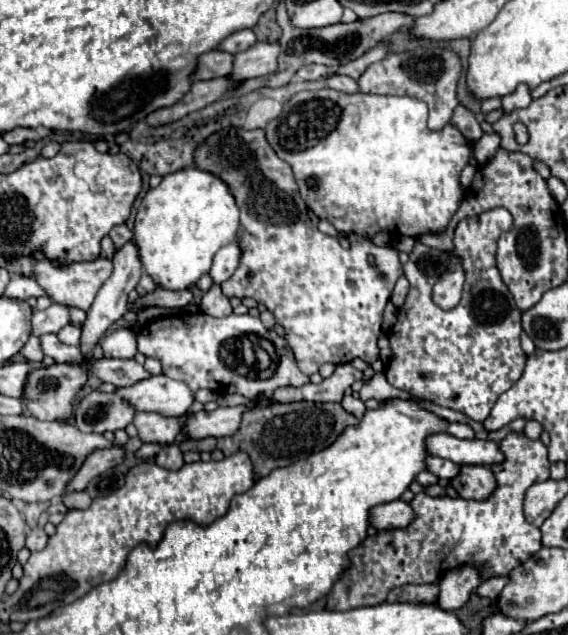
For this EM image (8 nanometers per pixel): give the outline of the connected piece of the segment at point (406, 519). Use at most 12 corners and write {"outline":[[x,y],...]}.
{"outline":[[396,499],[372,509],[380,531],[404,529],[414,521],[410,503]]}

